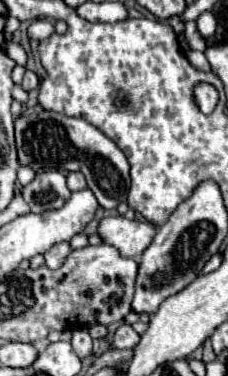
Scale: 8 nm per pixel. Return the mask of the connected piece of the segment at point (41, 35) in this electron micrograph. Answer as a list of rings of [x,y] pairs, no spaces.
[[[37,19],[29,25],[27,33],[29,33],[29,39],[41,41],[41,39],[47,39],[53,33],[53,25],[47,19]]]

